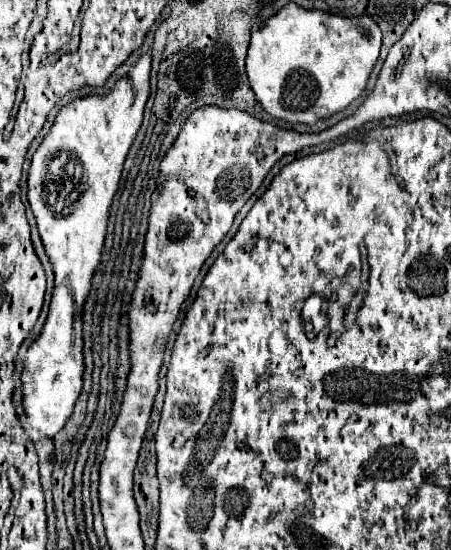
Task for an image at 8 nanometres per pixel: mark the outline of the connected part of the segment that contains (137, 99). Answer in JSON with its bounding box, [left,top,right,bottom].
[21,54,151,438]

